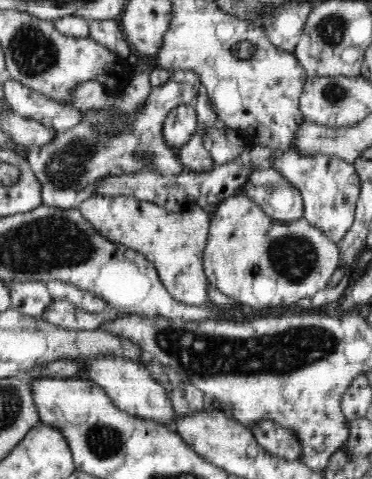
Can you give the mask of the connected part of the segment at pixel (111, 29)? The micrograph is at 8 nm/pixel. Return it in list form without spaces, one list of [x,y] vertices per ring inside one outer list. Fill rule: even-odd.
[[[118,20],[89,21],[88,36],[122,58],[131,59],[135,56],[131,45],[121,31]]]

